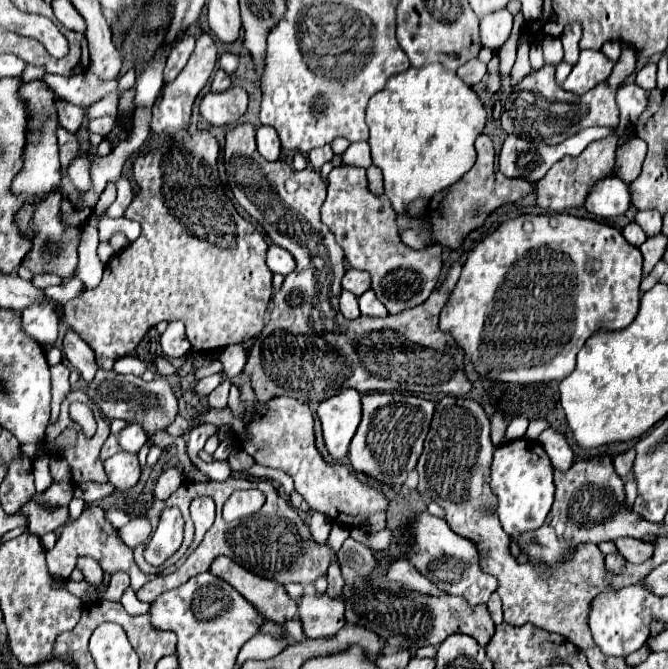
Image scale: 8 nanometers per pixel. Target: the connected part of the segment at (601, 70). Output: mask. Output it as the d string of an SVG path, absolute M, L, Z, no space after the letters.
M581 51L579 61L573 65L573 71L563 83L563 89L583 95L597 83L607 81L615 63L616 61L611 61L601 51Z

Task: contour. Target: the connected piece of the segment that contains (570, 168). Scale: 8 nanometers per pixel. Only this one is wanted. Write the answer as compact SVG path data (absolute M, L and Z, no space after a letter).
M605 137L601 141L593 141L585 147L585 151L579 157L563 157L557 161L547 177L537 183L537 203L545 211L565 211L571 207L581 207L589 189L603 177L613 173L615 167L615 149L617 149L617 137Z

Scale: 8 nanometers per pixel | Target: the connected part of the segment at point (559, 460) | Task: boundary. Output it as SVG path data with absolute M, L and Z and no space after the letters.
M549 427L549 429L545 429L537 437L537 441L547 451L547 455L549 455L549 459L551 459L551 463L553 463L555 469L565 471L565 469L569 469L573 465L573 451L571 451L567 439L561 433L557 433L555 429Z

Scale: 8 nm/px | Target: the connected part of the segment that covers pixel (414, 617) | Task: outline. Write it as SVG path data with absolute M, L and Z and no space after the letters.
M371 575L355 581L351 587L343 587L345 619L351 625L359 625L379 635L387 649L407 649L435 645L439 647L449 635L463 633L475 637L481 647L487 647L489 639L495 635L495 623L487 611L487 605L467 605L461 597L429 597L423 593L407 591L397 581L389 581L383 575Z

